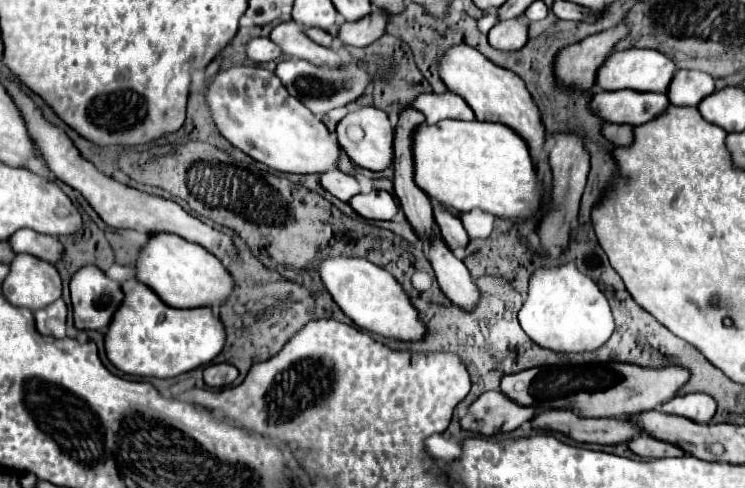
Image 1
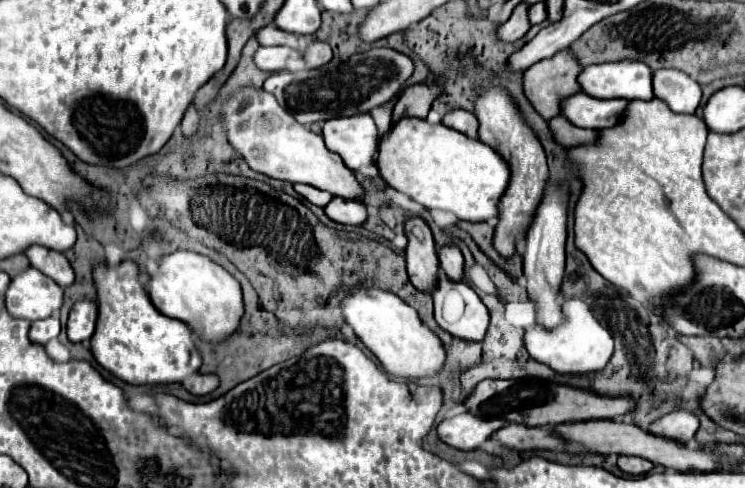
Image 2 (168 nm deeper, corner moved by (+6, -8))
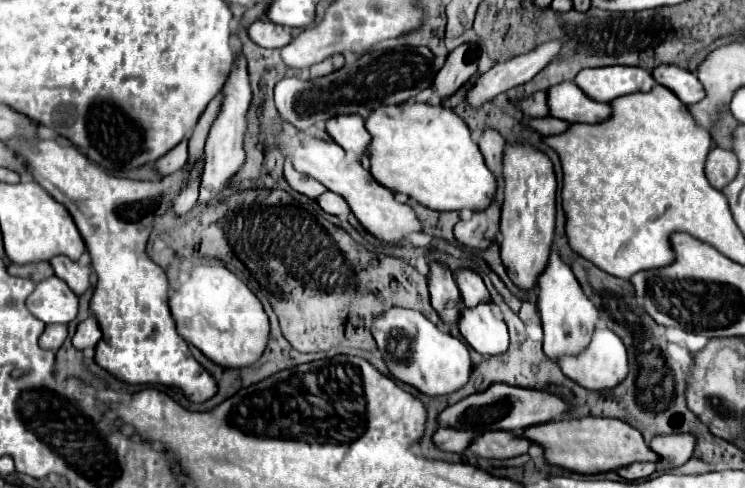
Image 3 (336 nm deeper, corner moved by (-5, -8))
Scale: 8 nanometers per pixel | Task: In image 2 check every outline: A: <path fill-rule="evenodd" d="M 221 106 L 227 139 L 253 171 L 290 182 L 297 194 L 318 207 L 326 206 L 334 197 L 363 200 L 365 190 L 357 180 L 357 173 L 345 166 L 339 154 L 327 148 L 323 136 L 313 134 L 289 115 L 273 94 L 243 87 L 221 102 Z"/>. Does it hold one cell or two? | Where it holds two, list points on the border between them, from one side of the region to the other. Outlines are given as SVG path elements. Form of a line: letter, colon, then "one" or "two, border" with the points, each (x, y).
A: two, border (292, 183), (307, 183), (318, 189), (329, 191), (334, 196)

